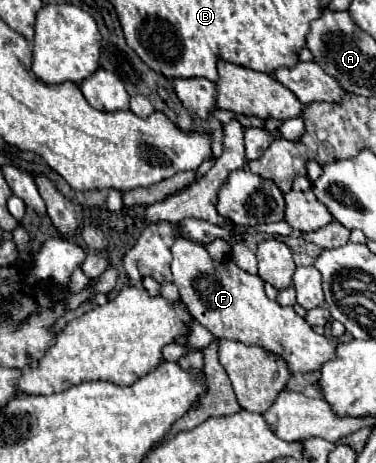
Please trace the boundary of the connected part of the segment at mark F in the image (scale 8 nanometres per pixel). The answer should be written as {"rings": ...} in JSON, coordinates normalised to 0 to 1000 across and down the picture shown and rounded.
{"rings":[[[471,514],[455,531],[460,609],[476,622],[481,648],[497,657],[508,683],[540,700],[572,730],[609,730],[646,743],[673,743],[737,760],[769,786],[779,808],[843,803],[859,782],[886,773],[886,747],[864,726],[848,726],[827,704],[785,678],[779,665],[742,661],[715,648],[699,626],[699,605],[641,583],[620,562],[566,562],[545,531]]]}

